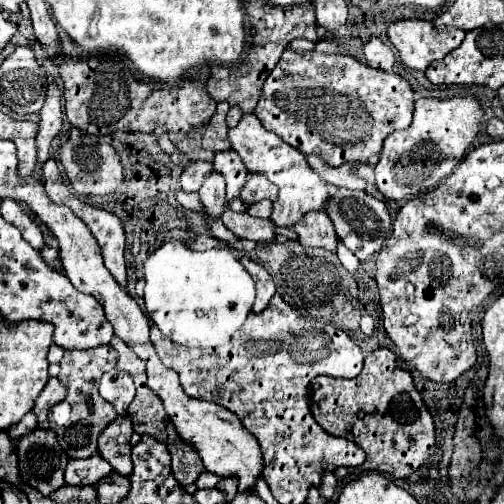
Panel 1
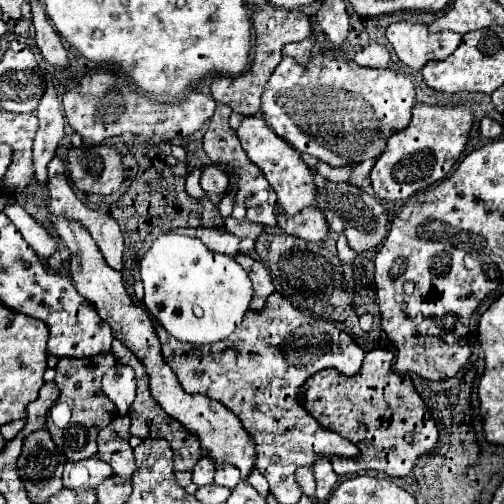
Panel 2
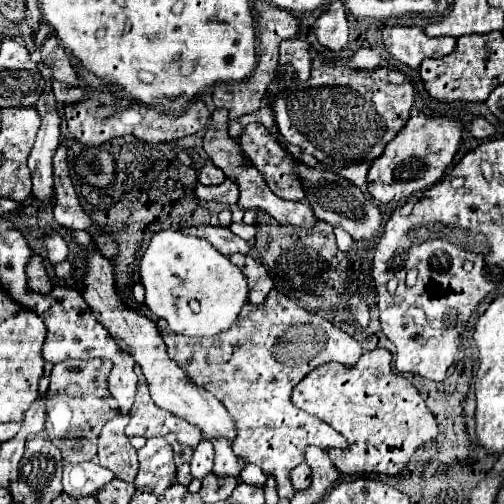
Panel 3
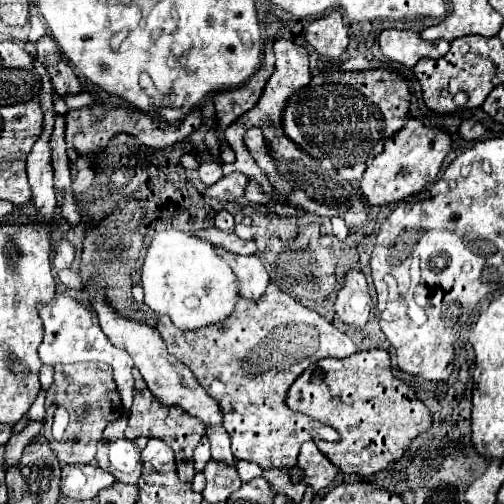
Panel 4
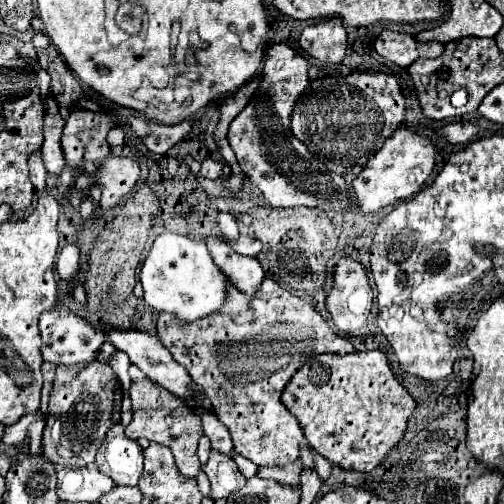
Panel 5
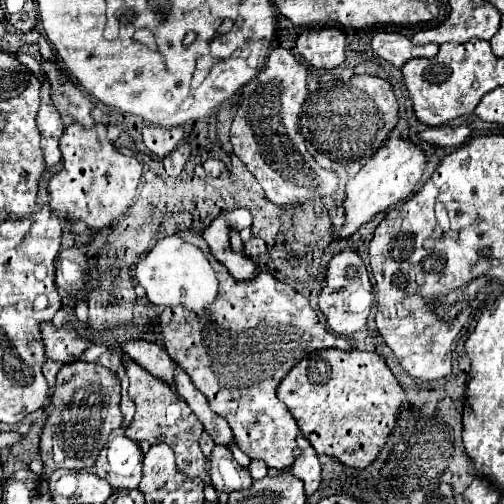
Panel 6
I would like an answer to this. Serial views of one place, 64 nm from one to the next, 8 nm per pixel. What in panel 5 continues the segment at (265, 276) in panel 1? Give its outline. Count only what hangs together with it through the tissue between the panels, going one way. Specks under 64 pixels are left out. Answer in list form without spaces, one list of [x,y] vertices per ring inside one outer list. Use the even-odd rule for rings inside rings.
[[[208,238],[208,250],[212,252],[216,264],[224,268],[224,274],[230,278],[236,290],[244,294],[254,294],[260,290],[264,280],[264,268],[258,258],[232,254],[228,244],[220,238]]]

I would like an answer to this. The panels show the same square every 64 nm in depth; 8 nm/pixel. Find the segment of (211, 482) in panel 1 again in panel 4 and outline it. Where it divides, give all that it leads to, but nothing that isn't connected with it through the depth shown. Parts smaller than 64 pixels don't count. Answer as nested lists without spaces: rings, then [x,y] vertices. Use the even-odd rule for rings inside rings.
[[[204,436],[204,438],[200,440],[200,444],[196,446],[196,450],[194,450],[194,470],[196,470],[196,472],[202,472],[204,466],[208,464],[208,460],[210,460],[210,442],[208,442],[208,438]]]

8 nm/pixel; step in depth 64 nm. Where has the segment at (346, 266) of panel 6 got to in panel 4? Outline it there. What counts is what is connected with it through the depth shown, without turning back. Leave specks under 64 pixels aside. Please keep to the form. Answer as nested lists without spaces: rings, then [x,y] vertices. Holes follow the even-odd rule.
[[[348,270],[344,288],[338,292],[336,298],[336,312],[346,324],[356,330],[366,326],[370,316],[370,292],[366,278],[360,270]]]

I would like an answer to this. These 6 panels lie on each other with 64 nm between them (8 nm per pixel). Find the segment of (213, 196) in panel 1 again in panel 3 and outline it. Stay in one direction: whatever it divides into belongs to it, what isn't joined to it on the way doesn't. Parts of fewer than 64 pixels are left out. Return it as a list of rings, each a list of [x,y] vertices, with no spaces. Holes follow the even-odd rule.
[[[206,162],[202,166],[202,170],[198,172],[198,182],[204,186],[218,186],[226,180],[224,172],[220,172],[220,168],[216,168],[212,162]]]

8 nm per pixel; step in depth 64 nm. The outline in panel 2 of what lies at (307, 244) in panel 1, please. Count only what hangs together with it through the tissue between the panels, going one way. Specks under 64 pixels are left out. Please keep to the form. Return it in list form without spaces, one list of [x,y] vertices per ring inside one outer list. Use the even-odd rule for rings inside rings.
[[[306,208],[300,216],[292,220],[278,220],[278,226],[306,242],[324,242],[328,240],[328,222],[320,208]]]

